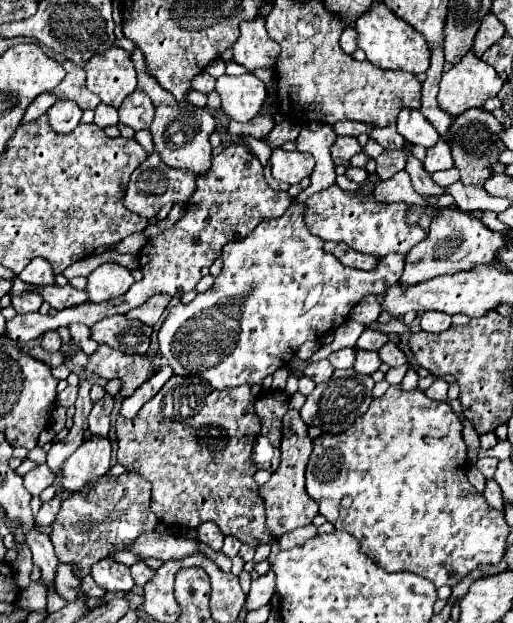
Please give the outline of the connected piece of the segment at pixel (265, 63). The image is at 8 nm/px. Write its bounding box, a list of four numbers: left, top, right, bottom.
[233,18,281,72]

